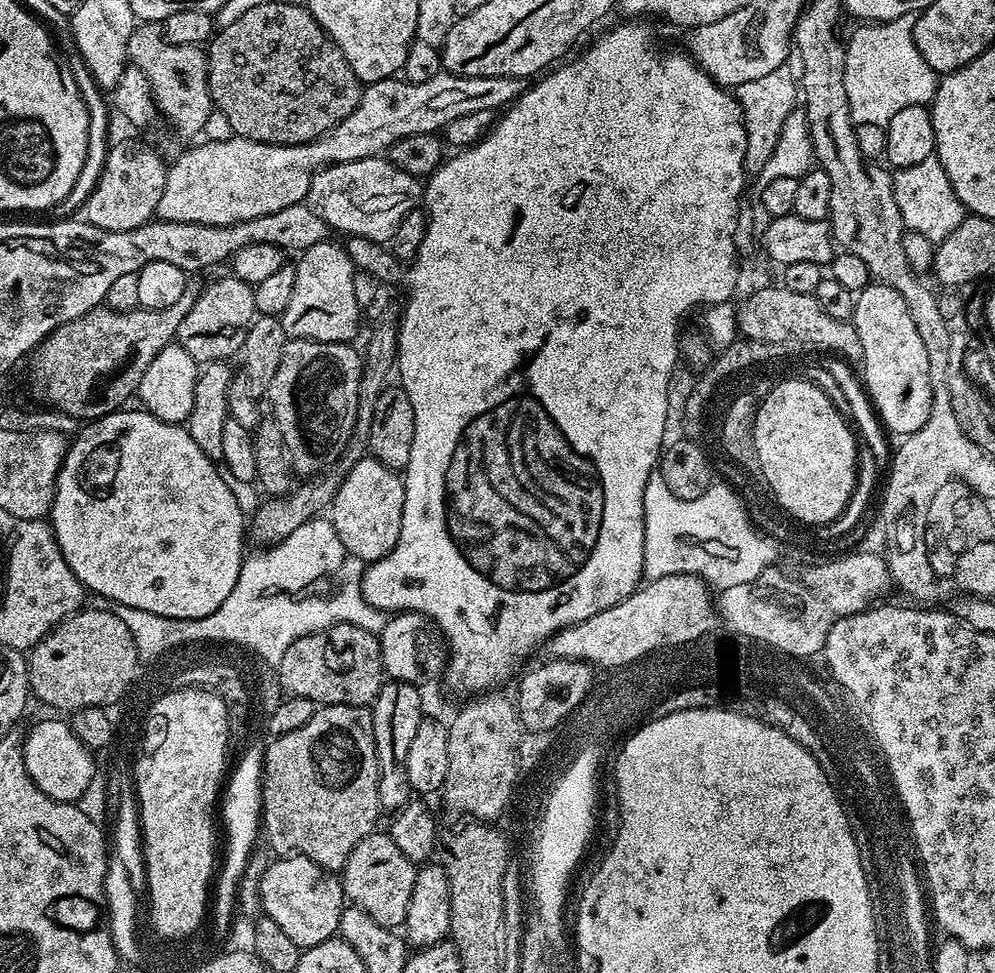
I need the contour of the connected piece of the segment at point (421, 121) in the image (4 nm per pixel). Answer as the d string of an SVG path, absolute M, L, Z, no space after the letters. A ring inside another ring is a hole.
M440 71L434 78L430 78L427 82L418 82L410 84L403 78L393 78L390 80L379 80L373 84L367 85L360 93L360 104L346 118L342 118L340 124L332 127L332 131L326 136L320 136L316 140L312 140L309 144L259 144L253 140L243 140L240 136L233 135L231 139L224 141L201 142L197 148L192 148L189 152L184 152L176 161L171 161L168 169L168 181L164 183L162 194L158 198L158 206L155 215L162 220L170 222L194 222L195 224L233 224L234 222L242 222L250 218L258 218L262 214L274 214L274 210L286 210L286 206L294 206L295 204L305 203L308 191L310 190L310 182L312 175L320 171L321 168L327 168L329 164L341 164L347 160L361 160L362 158L370 158L371 156L380 156L387 153L390 145L398 142L402 138L410 138L414 134L426 134L427 132L439 133L447 124L454 122L454 118L462 118L462 114L474 114L474 110L490 110L496 112L503 110L508 105L513 104L515 100L524 92L526 87L525 81L518 77L486 77L486 76L456 76L452 72Z

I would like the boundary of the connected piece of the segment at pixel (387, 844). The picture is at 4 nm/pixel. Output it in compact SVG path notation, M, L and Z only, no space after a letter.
M387 831L372 832L366 838L362 838L362 842L358 842L358 846L354 846L354 850L348 856L348 861L344 863L342 883L347 903L366 910L366 914L370 914L370 918L374 918L374 922L393 930L399 929L406 918L406 906L410 906L410 894L414 890L416 869L417 865L412 864L410 858L406 858L406 854L402 854L402 850L398 850L398 846L394 846Z

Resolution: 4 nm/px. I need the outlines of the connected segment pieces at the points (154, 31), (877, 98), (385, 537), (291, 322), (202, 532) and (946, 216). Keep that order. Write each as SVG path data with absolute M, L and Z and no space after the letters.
M140 22L137 23L135 30L130 34L128 58L135 67L142 70L142 74L146 74L156 99L156 106L160 109L161 117L165 121L168 119L184 136L192 136L195 132L197 134L203 133L204 122L214 109L212 95L208 89L208 57L204 48L172 44L164 36L159 23Z
M911 12L902 18L868 22L847 38L845 47L845 86L852 123L887 126L890 118L906 106L931 105L936 96L938 74L918 50L912 37L916 16Z
M365 458L358 461L346 474L338 494L332 500L330 505L330 523L338 534L342 546L350 556L356 556L362 562L371 562L380 560L390 550L396 548L396 543L402 530L402 514L404 513L404 482L399 471L382 466L382 462L371 458Z
M326 239L299 253L295 261L296 277L290 302L282 313L282 330L289 340L317 340L346 344L355 341L360 328L362 310L354 299L354 274L358 270L348 257L347 247L332 244Z
M117 410L108 416L101 416L98 420L85 423L81 427L84 429L77 434L76 441L73 439L69 443L68 453L64 455L56 479L56 493L50 513L52 535L56 537L57 546L64 555L68 567L89 593L97 592L112 604L130 606L134 610L146 610L150 614L166 618L179 620L206 618L206 614L214 614L214 610L218 610L218 606L222 606L222 602L230 598L230 590L234 590L238 574L245 567L246 514L234 498L231 483L222 475L221 469L210 458L206 458L206 454L202 454L202 449L194 443L194 438L190 438L187 427L160 420L156 416L151 416L146 410L128 411Z
M935 153L917 165L897 168L891 175L894 199L900 209L905 229L925 235L932 244L937 245L945 241L968 215L967 208L954 193L945 167Z

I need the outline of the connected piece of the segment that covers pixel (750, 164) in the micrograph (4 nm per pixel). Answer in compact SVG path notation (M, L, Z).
M789 65L772 70L751 82L740 83L734 89L736 102L740 107L746 134L746 152L744 154L744 169L752 176L757 175L774 152L784 120L797 107L799 89L796 83L796 74Z

